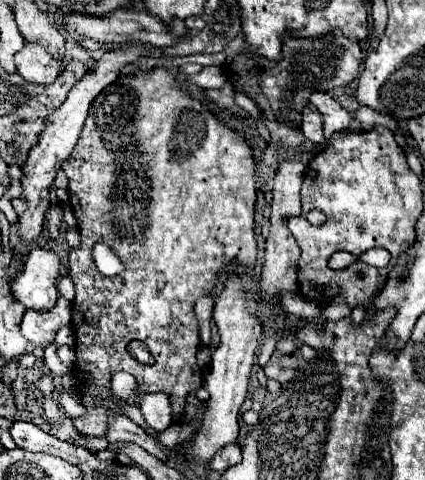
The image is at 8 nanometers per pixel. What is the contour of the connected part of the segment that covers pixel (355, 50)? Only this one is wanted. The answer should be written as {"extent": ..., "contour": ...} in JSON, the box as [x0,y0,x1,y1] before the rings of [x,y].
{"extent":[260,31,362,129],"contour":[[[330,31],[320,37],[284,37],[282,59],[272,69],[260,71],[260,89],[270,101],[276,121],[298,129],[302,125],[302,109],[314,91],[334,91],[340,85],[348,85],[362,71],[360,45],[350,41],[344,33]]]}

